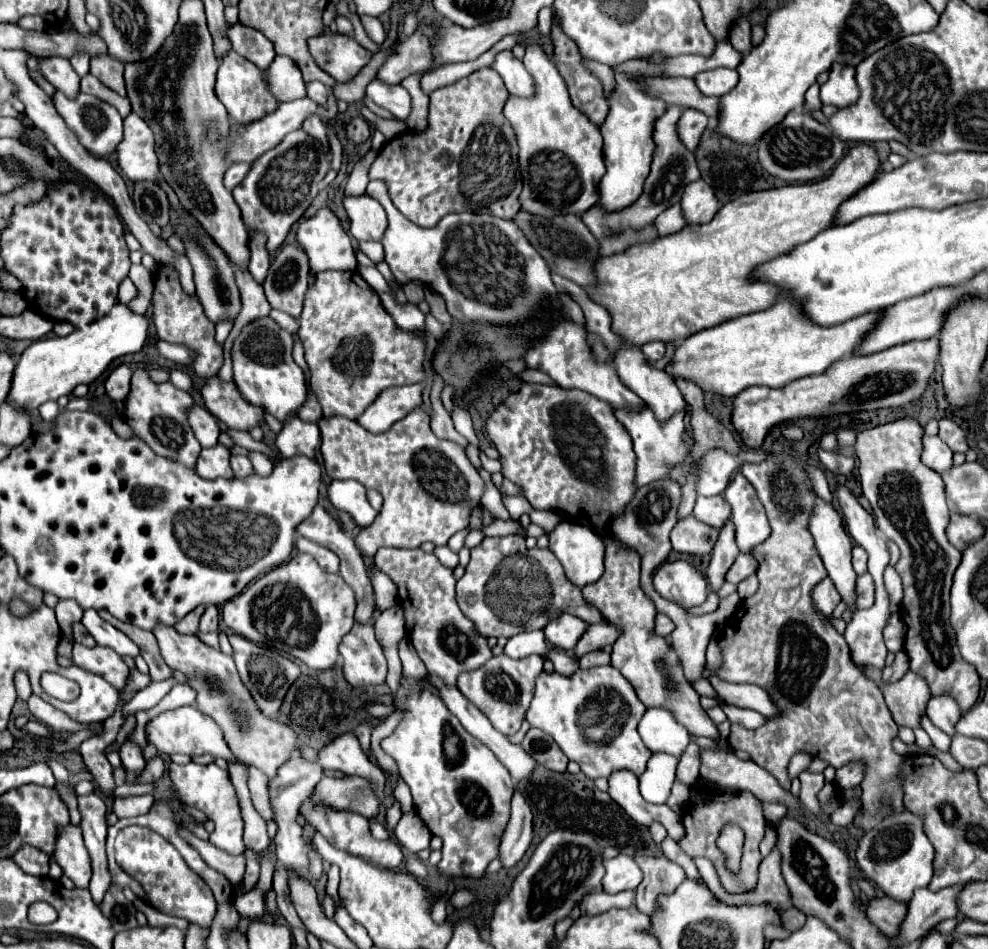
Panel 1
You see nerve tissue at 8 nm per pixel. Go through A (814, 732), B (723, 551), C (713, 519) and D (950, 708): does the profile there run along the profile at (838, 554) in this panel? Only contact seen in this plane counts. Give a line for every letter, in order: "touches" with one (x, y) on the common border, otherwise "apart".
A: touches (813, 539)
B: apart
C: apart
D: apart

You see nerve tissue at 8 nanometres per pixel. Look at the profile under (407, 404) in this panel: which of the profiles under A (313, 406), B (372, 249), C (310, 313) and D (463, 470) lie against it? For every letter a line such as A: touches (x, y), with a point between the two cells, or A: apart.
A: apart
B: apart
C: touches (385, 389)
D: touches (389, 427)

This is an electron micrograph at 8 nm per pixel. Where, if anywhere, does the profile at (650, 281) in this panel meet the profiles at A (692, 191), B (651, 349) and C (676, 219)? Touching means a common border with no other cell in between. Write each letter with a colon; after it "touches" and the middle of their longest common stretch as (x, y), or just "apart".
A: touches (707, 221)
B: touches (653, 340)
C: touches (675, 231)

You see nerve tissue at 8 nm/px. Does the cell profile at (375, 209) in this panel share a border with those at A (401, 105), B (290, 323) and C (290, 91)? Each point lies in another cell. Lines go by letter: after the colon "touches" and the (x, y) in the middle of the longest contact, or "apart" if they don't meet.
A: apart
B: apart
C: apart

